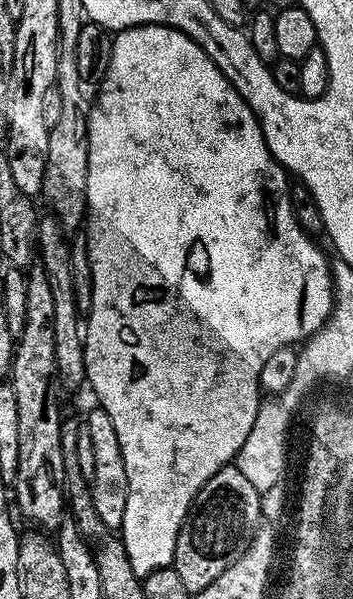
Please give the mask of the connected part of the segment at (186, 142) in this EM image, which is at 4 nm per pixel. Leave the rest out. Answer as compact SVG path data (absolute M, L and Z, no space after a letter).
M133 25L130 29L119 29L113 34L114 46L112 47L112 59L108 63L106 77L101 81L98 93L98 102L95 100L90 107L90 120L88 121L88 195L86 196L86 219L84 222L84 236L86 239L86 250L90 253L90 266L92 267L92 307L88 310L87 319L84 321L84 340L86 343L86 381L88 389L94 392L97 404L112 419L112 427L116 427L116 439L120 439L120 451L124 455L124 471L128 471L128 503L124 507L124 523L120 530L120 538L127 549L128 560L132 563L132 571L138 578L145 579L149 573L155 573L161 569L171 568L174 564L174 552L176 551L176 535L180 535L180 527L188 515L190 505L196 499L200 487L216 475L226 465L231 464L237 458L240 447L244 447L244 439L248 439L248 431L252 431L252 423L256 423L256 415L260 404L260 390L258 380L260 379L260 367L264 367L268 355L272 351L280 351L285 345L297 346L300 339L313 336L314 331L319 329L329 319L334 309L334 281L330 277L330 261L322 254L319 242L309 237L300 227L296 215L292 211L290 202L291 182L282 164L274 158L272 151L268 151L268 143L262 134L260 123L254 112L248 107L248 103L238 94L236 87L228 83L228 79L212 63L212 59L198 46L195 41L179 29L173 29L170 25Z

